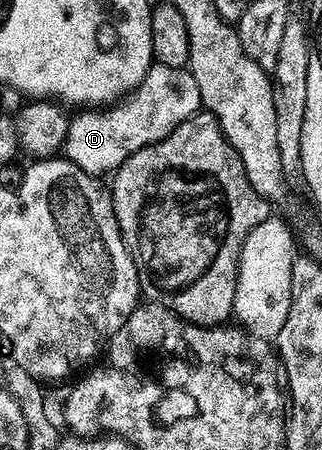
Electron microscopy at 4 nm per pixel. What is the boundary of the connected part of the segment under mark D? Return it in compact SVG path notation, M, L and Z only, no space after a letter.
M154 62L150 65L147 75L144 76L136 88L113 101L107 106L87 107L80 110L70 118L68 133L62 144L64 158L75 163L81 170L99 177L101 173L110 174L124 163L135 151L142 150L145 146L161 142L179 125L191 115L200 112L202 108L199 85L188 68L173 69L166 64Z

